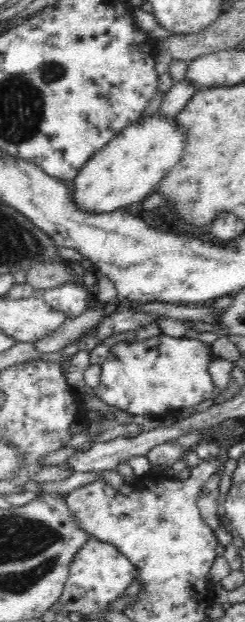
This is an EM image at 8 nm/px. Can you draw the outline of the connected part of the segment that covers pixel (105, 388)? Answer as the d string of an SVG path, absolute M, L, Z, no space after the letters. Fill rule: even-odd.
M166 334L146 338L144 342L120 342L108 353L101 365L101 381L95 394L106 404L131 415L162 415L164 412L196 406L204 400L216 398L216 383L209 373L209 364L215 358L210 345L194 338L172 337Z

